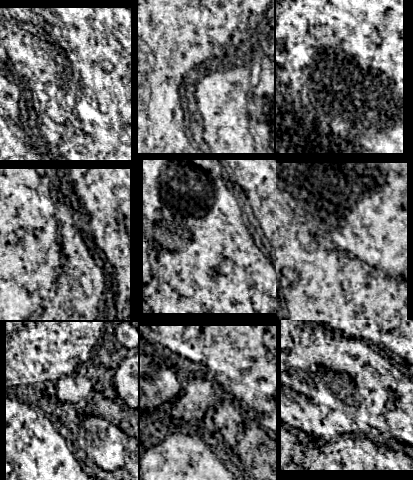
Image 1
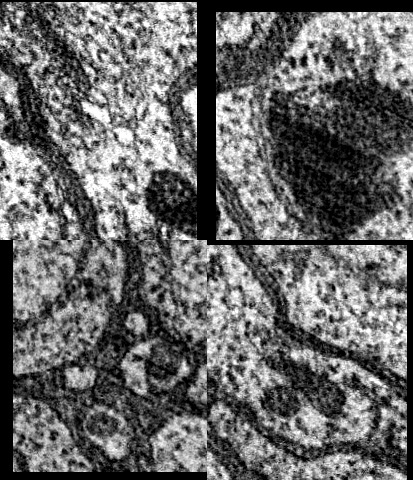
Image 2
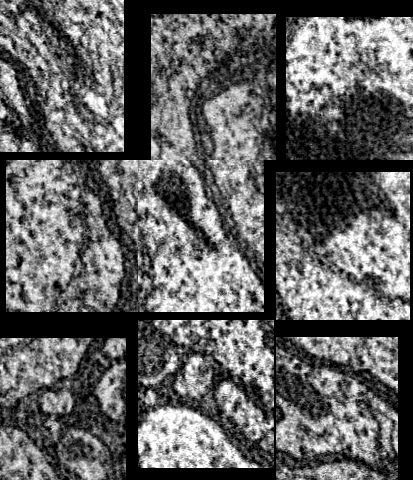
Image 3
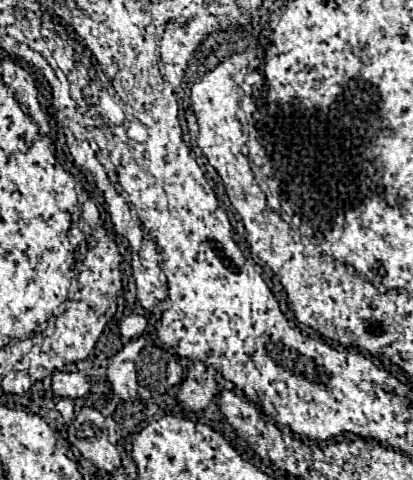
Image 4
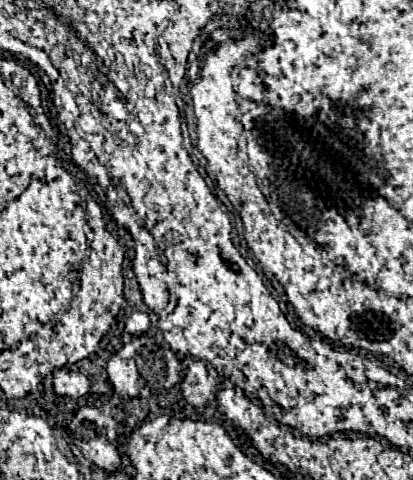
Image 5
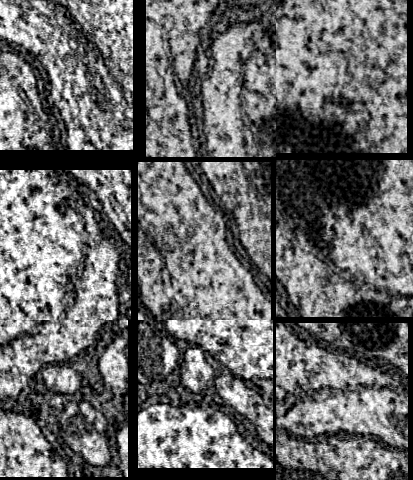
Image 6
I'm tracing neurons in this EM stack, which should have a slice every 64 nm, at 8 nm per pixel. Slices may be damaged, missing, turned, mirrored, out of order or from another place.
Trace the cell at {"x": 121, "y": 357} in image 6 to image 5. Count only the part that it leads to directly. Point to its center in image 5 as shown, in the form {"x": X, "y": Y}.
{"x": 125, "y": 379}

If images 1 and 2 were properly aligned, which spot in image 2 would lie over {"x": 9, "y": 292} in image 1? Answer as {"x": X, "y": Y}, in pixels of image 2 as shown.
{"x": 29, "y": 275}

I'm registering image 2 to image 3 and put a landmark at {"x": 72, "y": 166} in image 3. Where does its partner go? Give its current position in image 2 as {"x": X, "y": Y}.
{"x": 56, "y": 177}

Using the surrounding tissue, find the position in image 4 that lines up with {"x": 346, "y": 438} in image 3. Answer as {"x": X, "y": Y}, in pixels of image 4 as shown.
{"x": 362, "y": 421}

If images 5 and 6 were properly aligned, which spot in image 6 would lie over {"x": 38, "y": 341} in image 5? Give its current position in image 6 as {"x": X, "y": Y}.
{"x": 28, "y": 337}

